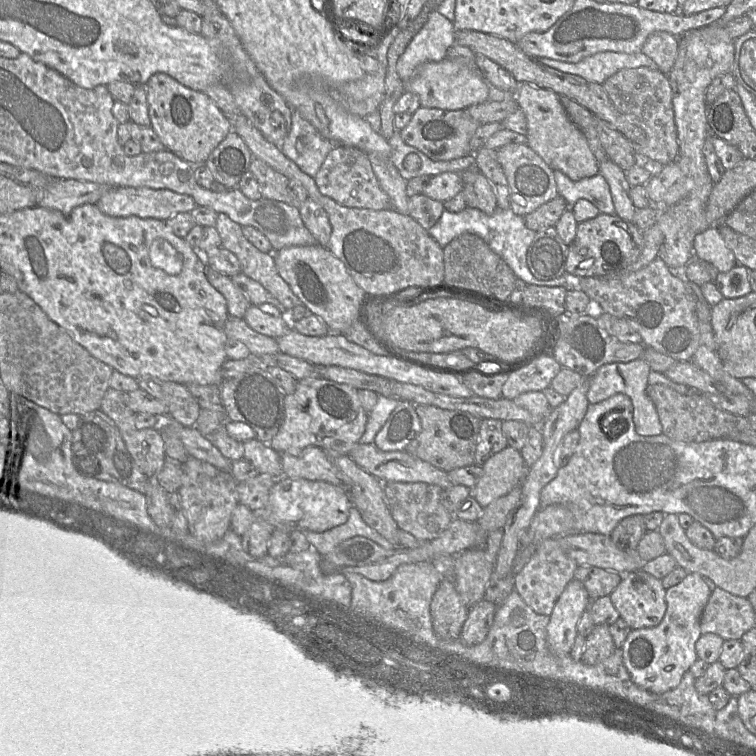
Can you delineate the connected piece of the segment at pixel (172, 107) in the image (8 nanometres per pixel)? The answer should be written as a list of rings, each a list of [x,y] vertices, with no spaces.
[[[158,72],[154,74],[147,82],[146,90],[150,126],[168,151],[189,163],[194,165],[206,163],[218,145],[231,131],[234,131],[230,119],[205,92],[193,90],[166,73]]]

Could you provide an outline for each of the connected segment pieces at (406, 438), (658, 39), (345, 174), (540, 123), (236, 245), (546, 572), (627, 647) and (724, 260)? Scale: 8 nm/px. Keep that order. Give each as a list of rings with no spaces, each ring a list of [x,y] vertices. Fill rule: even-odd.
[[[399,400],[397,407],[376,434],[373,444],[385,452],[406,451],[420,430],[421,421],[416,413],[416,405]]]
[[[665,31],[651,34],[645,41],[642,52],[650,57],[660,72],[668,74],[678,55],[679,38]]]
[[[336,146],[329,152],[314,179],[323,195],[343,206],[374,210],[391,209],[390,198],[380,187],[368,155],[359,148]]]
[[[519,83],[515,100],[527,119],[527,145],[553,170],[562,171],[573,181],[599,173],[599,163],[584,133],[572,122],[557,93],[529,83]]]
[[[218,214],[215,228],[221,237],[222,247],[237,256],[242,272],[246,276],[260,283],[287,310],[292,310],[295,306],[302,304],[280,276],[274,253],[263,253],[257,249],[244,236],[243,227],[226,214]]]
[[[556,538],[546,539],[515,576],[514,589],[537,614],[549,616],[568,583],[574,579],[577,567],[577,563],[560,548]]]
[[[688,573],[681,582],[666,590],[665,598],[667,602],[667,610],[662,621],[654,627],[639,628],[630,631],[621,646],[621,650],[623,663],[632,680],[637,685],[655,693],[663,693],[675,688],[680,683],[683,675],[698,659],[695,644],[702,635],[700,618],[711,593],[712,591],[705,583],[702,575],[698,573]]]
[[[709,226],[697,234],[693,251],[696,257],[712,265],[719,272],[730,271],[737,265],[734,253],[725,244],[718,226]]]

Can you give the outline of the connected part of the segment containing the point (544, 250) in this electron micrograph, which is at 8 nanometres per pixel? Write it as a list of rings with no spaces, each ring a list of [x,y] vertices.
[[[555,226],[537,232],[527,252],[527,265],[532,275],[538,280],[569,277],[566,272],[568,247]]]

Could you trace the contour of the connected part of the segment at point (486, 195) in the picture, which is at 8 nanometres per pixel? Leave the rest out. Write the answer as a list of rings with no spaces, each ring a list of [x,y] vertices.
[[[476,165],[461,174],[467,207],[492,215],[497,209],[497,197],[489,180]]]

